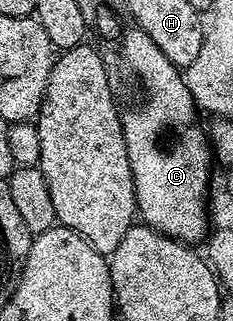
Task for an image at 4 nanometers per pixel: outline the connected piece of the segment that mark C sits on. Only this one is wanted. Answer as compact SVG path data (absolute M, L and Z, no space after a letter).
M132 30L124 32L119 46L126 65L137 74L145 90L145 100L122 114L121 132L127 141L139 219L169 239L197 245L210 230L205 194L209 191L209 170L215 167L213 149L206 128L197 124L199 108L187 89L184 74L163 57L159 45L147 33Z

